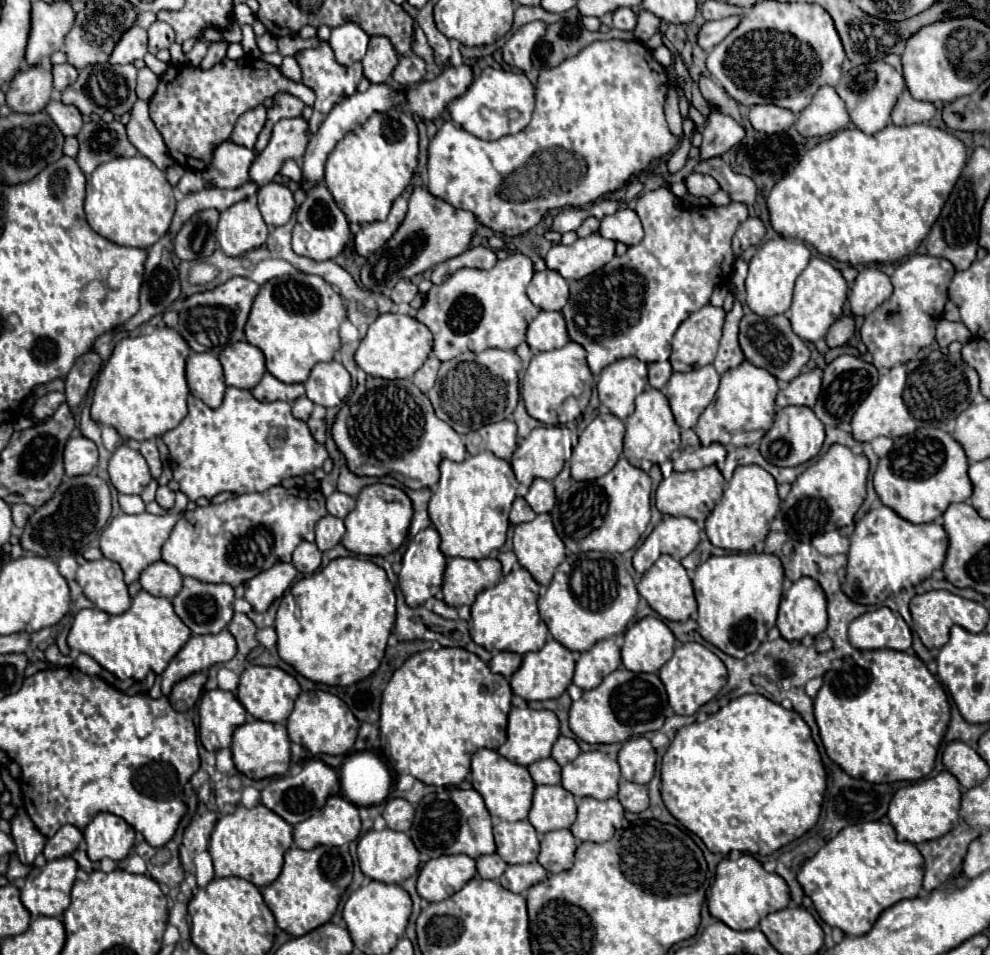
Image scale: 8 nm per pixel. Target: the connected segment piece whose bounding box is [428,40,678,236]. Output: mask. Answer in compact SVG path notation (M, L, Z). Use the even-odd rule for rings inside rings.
M606 40L606 42L594 42L588 48L580 50L576 56L564 60L564 64L558 64L556 68L546 68L542 70L535 86L536 101L532 114L532 122L518 134L514 136L504 136L500 140L480 140L476 136L472 136L470 132L466 132L464 128L460 128L454 122L444 122L438 130L438 134L430 140L428 146L428 190L450 202L456 208L468 210L476 216L476 220L496 232L502 232L504 236L518 236L524 234L526 230L534 228L544 212L554 210L554 208L564 208L564 206L584 206L588 202L594 202L596 198L600 198L606 192L614 192L618 188L622 188L632 174L640 174L642 170L646 170L650 166L652 160L658 160L666 154L670 154L676 146L678 146L678 138L668 130L666 118L664 118L664 100L666 100L666 92L668 92L668 74L666 70L652 58L652 52L646 50L640 42L624 42L624 40Z

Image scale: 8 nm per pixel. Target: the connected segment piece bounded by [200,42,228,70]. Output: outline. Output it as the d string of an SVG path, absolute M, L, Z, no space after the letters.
M218 42L218 44L212 44L210 48L208 48L208 54L206 54L206 58L200 62L200 70L208 70L208 68L212 68L214 64L218 64L224 56L226 56L226 42Z

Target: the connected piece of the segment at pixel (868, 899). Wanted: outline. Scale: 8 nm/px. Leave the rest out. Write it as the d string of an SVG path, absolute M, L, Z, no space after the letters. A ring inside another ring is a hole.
M884 822L846 826L836 838L804 862L798 882L812 898L820 918L848 936L866 934L878 914L904 898L916 898L922 888L924 858L912 842L898 842L896 832Z

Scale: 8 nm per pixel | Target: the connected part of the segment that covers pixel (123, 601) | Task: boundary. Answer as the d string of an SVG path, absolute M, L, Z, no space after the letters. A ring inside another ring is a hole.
M100 558L100 560L92 560L92 562L82 562L78 572L76 572L76 582L80 584L80 588L84 590L84 596L88 600L92 600L100 610L108 612L108 614L122 614L130 608L130 594L128 594L128 586L124 584L124 574L122 568L108 558Z

